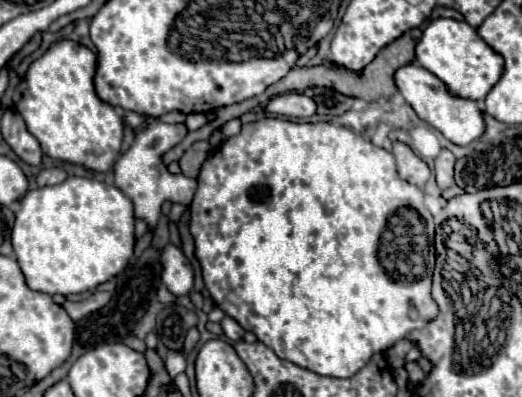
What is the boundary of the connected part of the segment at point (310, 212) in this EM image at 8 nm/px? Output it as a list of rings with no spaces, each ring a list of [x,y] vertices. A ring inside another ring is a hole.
[[[262,118],[256,122],[242,124],[240,134],[228,138],[202,164],[200,174],[198,174],[198,188],[190,204],[190,234],[194,236],[194,244],[196,244],[194,254],[200,262],[204,284],[220,310],[224,310],[230,318],[234,318],[244,330],[254,332],[262,344],[266,344],[278,354],[278,358],[294,362],[296,366],[308,368],[322,376],[348,378],[356,374],[372,358],[374,352],[388,350],[398,340],[406,338],[412,330],[426,326],[426,322],[430,322],[438,314],[438,306],[430,296],[434,266],[430,266],[430,262],[412,262],[428,254],[430,242],[426,234],[434,238],[434,224],[422,222],[422,216],[418,212],[428,212],[428,208],[424,206],[424,192],[418,186],[410,186],[406,180],[402,180],[396,172],[394,156],[386,152],[384,148],[374,146],[368,138],[356,134],[354,130],[346,126],[334,126],[330,122],[310,124],[310,122],[292,122],[292,120],[280,120],[280,118]],[[388,222],[422,222],[422,230],[418,230],[420,234],[416,236],[414,234],[412,236],[384,236]],[[402,262],[408,262],[406,270],[386,272],[384,268],[384,266],[402,266]]]

